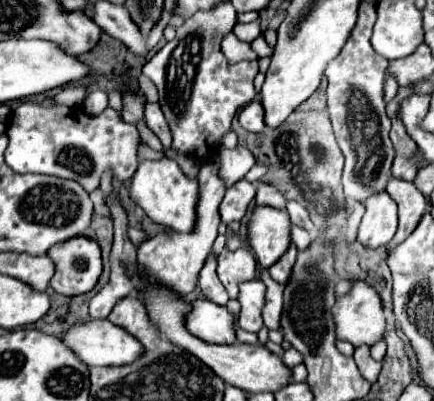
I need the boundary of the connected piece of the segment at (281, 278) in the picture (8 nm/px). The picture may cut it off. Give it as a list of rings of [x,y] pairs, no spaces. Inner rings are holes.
[[[290,245],[290,249],[284,253],[284,257],[268,269],[268,271],[270,271],[270,277],[272,277],[276,283],[286,285],[286,283],[290,281],[290,271],[294,269],[294,263],[296,263],[296,247]]]

